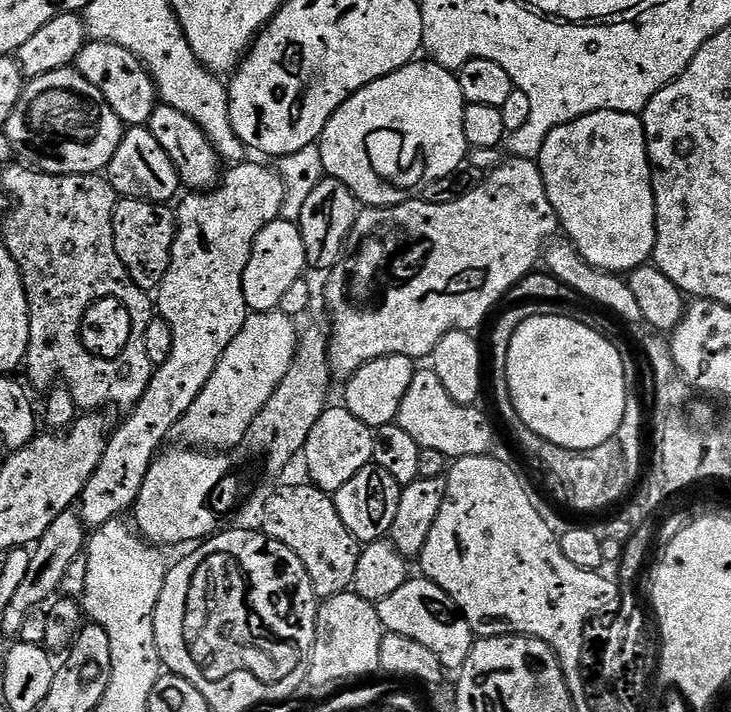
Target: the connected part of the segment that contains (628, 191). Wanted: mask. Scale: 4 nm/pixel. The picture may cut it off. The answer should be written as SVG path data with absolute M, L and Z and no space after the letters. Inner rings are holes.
M598 110L550 130L538 163L563 235L590 266L602 272L627 274L652 260L656 245L656 195L652 189L652 163L648 160L644 122L637 113Z

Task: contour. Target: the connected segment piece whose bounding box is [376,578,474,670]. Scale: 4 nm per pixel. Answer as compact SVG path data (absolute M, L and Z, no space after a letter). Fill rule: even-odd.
M409 578L390 598L382 598L376 604L378 618L382 622L385 632L402 634L402 638L414 638L426 650L434 653L434 658L442 662L446 670L463 668L466 658L470 658L470 650L474 643L474 633L470 622L466 622L458 606L433 580L423 578Z

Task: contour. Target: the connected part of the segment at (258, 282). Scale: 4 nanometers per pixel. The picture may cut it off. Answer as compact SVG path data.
M281 218L270 222L260 231L258 238L254 238L250 258L242 274L242 290L249 313L277 311L286 290L301 280L307 268L306 245L302 242L299 223Z

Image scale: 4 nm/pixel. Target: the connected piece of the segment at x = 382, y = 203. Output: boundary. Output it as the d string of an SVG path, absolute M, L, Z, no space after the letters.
M420 63L402 66L394 74L386 74L386 78L378 78L358 90L322 130L318 143L327 175L347 186L361 205L389 208L419 197L434 182L461 171L470 151L466 130L462 130L465 103L459 79L438 63Z

